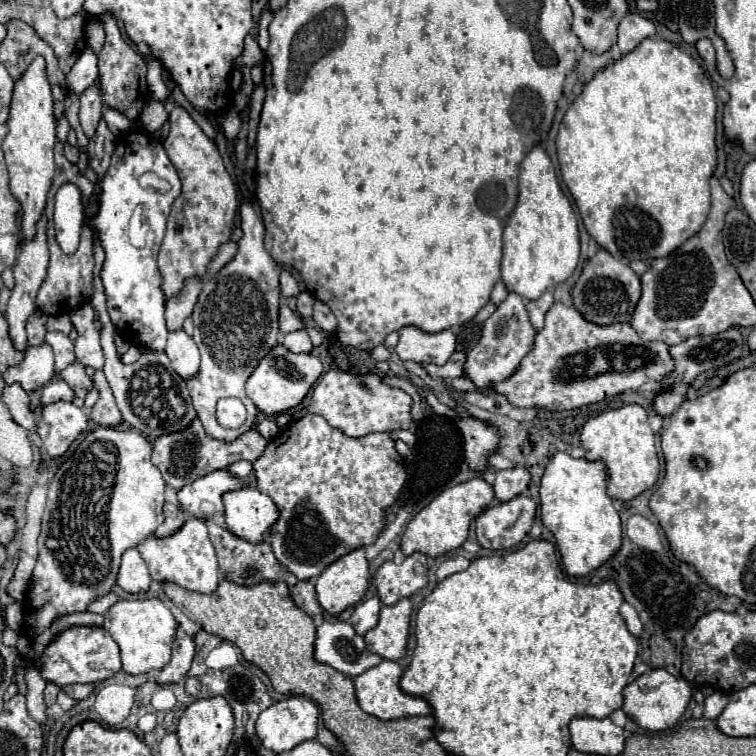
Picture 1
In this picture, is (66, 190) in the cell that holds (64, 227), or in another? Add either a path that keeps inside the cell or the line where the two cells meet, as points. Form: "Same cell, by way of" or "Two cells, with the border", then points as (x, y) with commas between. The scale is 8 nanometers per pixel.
Same cell, by way of (63, 209)

